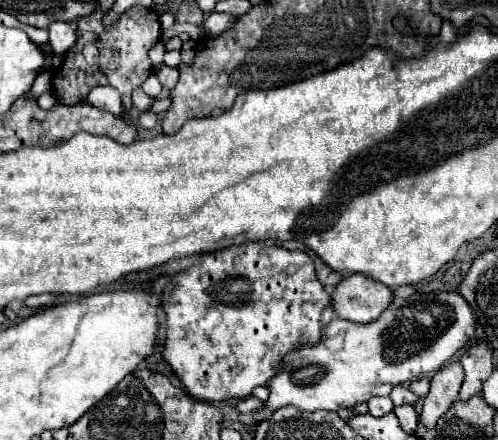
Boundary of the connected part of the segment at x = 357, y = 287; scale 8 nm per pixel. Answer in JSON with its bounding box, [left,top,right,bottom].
[332,273,392,323]

